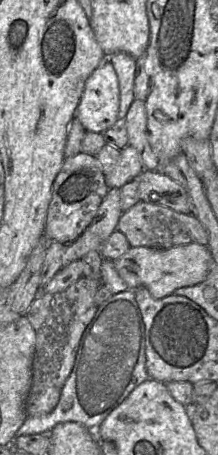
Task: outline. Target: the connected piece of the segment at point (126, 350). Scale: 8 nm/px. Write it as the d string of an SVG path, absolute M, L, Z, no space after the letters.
M128 289L111 295L97 306L93 319L80 339L73 369L62 388L57 406L43 416L27 417L17 430L16 436L49 434L53 427L63 422L77 422L94 431L113 409L147 379L151 378L146 368L145 324L134 290Z

